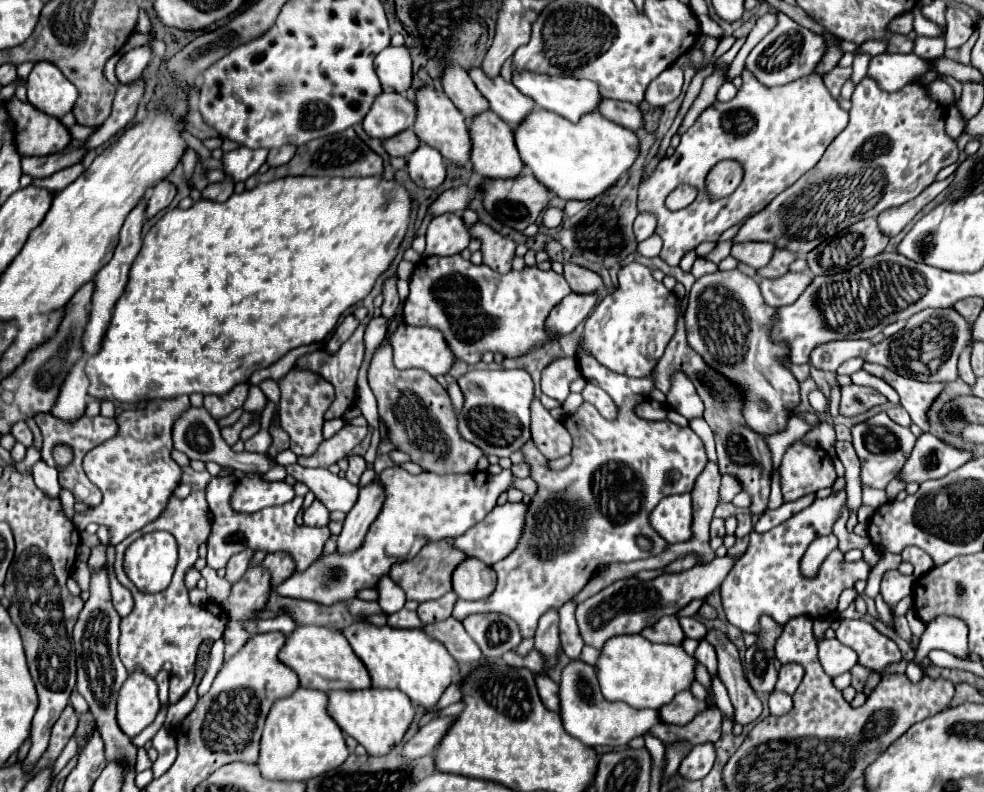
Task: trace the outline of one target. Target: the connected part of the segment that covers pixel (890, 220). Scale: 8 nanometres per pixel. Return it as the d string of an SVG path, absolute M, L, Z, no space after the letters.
M946 178L946 180L942 180L942 182L936 180L934 184L930 184L924 192L920 192L914 200L906 202L904 206L884 210L884 212L878 216L878 226L880 226L880 230L882 230L886 236L896 236L896 234L898 234L930 200L934 200L950 182L952 182L952 178Z

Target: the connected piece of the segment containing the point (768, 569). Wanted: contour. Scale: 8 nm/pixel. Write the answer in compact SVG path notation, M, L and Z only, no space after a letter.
M840 490L838 494L830 494L828 498L816 500L808 510L798 512L784 524L772 528L770 532L750 534L748 550L732 566L720 586L724 614L730 624L748 634L760 634L760 616L770 616L780 626L784 626L790 618L796 616L808 616L816 620L836 612L836 604L842 590L852 588L858 580L866 580L870 564L864 558L858 562L846 562L842 552L832 552L822 564L818 576L808 580L800 574L800 558L804 556L812 540L832 532L832 524L844 504L846 492Z

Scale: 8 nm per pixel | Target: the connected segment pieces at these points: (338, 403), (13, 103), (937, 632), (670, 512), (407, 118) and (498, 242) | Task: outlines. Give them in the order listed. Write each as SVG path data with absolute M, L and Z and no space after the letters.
M360 324L356 328L356 332L340 346L340 350L330 356L328 352L324 350L316 350L312 354L306 354L306 356L300 356L294 364L294 368L308 368L310 372L316 372L320 374L324 380L328 380L334 390L336 390L336 396L334 396L334 402L330 404L328 412L324 414L326 420L332 420L332 418L340 418L354 402L356 402L356 378L358 378L358 370L360 370L360 364L362 364L362 358L364 358L364 342L362 342L362 336L364 336L364 324Z
M12 96L8 102L8 116L16 128L16 150L20 156L46 156L62 152L68 142L68 130L52 116L36 110L28 102L20 102Z
M938 616L936 620L930 620L924 634L920 636L920 644L912 662L924 660L926 654L934 648L946 650L960 660L968 660L968 626L964 620L952 616Z
M690 494L666 496L648 516L650 526L668 542L684 542L692 536L692 502Z
M382 92L376 96L362 128L372 138L390 138L408 130L416 120L416 106L402 94Z
M478 222L470 228L470 234L482 242L482 262L498 272L512 270L512 258L516 250L516 242L494 232L490 226Z

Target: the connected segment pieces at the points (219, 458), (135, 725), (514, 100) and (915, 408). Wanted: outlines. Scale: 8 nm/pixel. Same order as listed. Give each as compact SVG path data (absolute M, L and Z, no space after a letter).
M190 406L188 412L184 412L184 416L180 416L180 420L176 420L176 426L172 428L172 440L174 440L174 448L184 452L190 460L202 460L202 462L212 460L220 466L232 466L234 470L242 470L242 472L254 472L254 470L264 470L266 472L268 468L274 466L274 462L270 462L266 454L252 454L252 452L236 454L224 442L218 422L210 416L210 412L206 408Z
M134 668L118 692L116 722L120 724L120 730L130 738L138 736L154 722L158 710L160 700L156 680L142 668Z
M470 68L468 76L480 94L488 100L490 110L496 112L508 126L516 128L528 116L528 112L532 112L532 98L524 96L512 82L506 82L502 76L484 76L482 68Z
M870 362L864 364L864 370L882 378L882 380L886 380L900 394L900 400L902 400L900 404L908 410L912 422L916 426L920 426L922 434L926 434L930 430L928 410L934 404L934 400L940 396L940 392L944 390L944 384L938 384L938 382L924 384L924 382L900 376L900 374L880 366L880 364L870 364Z

